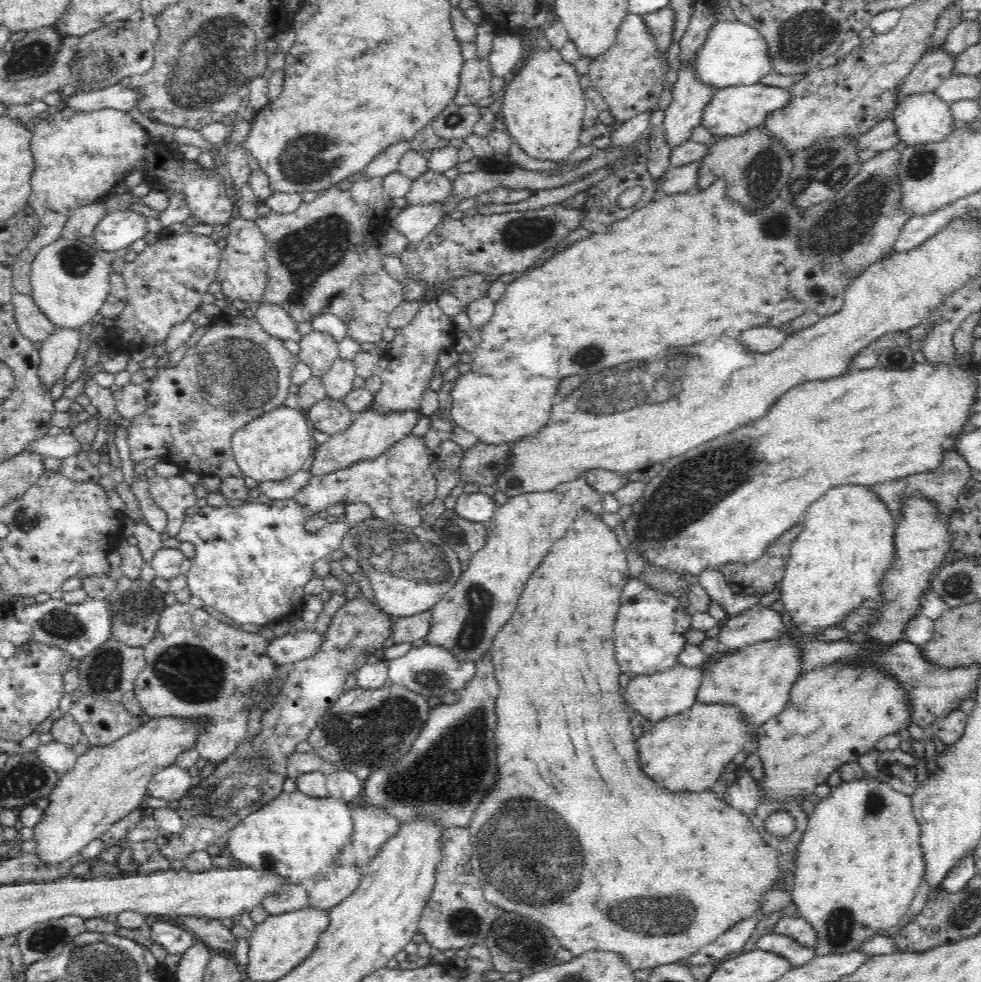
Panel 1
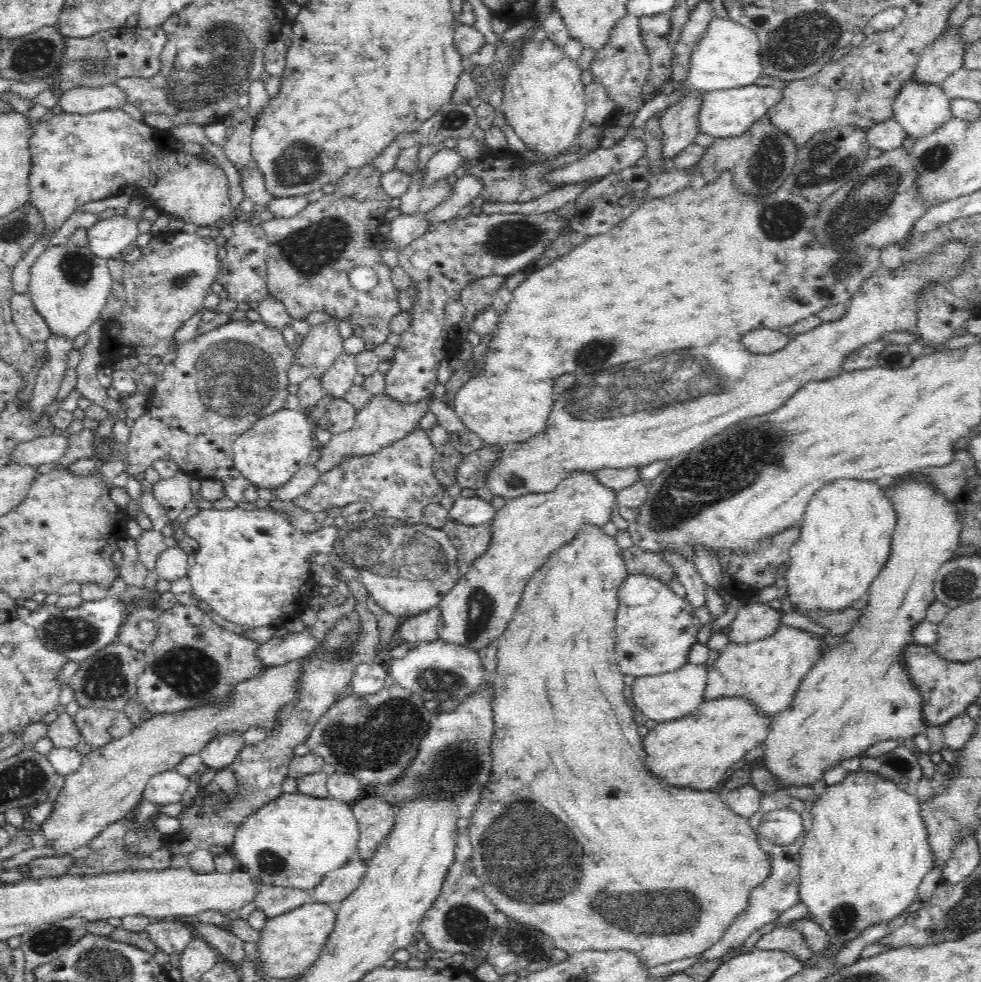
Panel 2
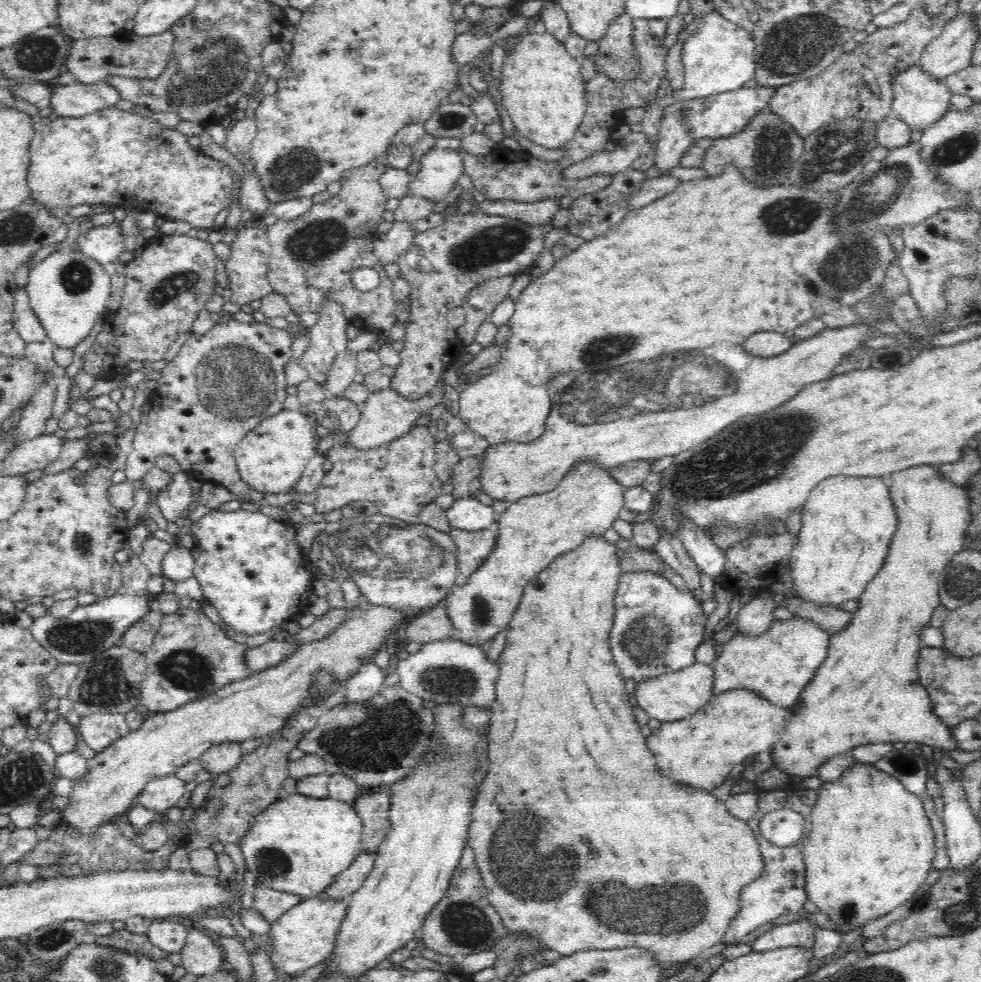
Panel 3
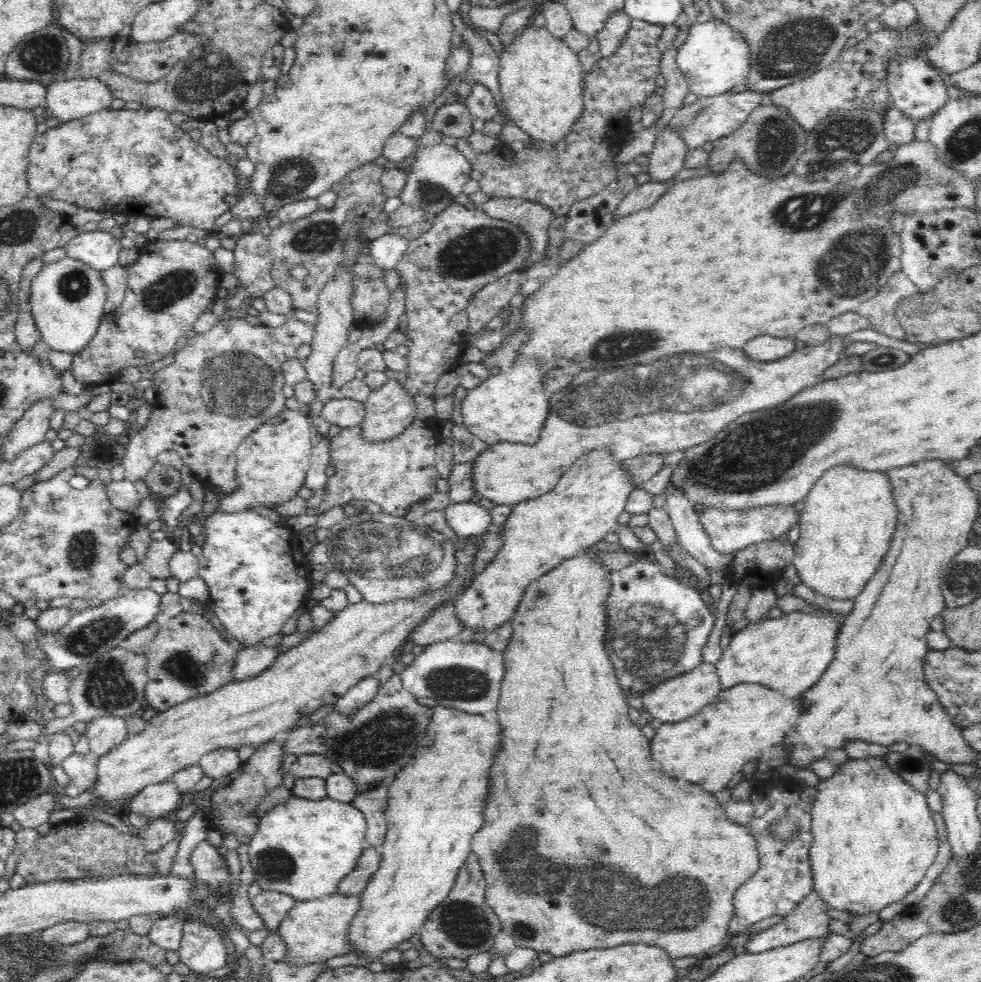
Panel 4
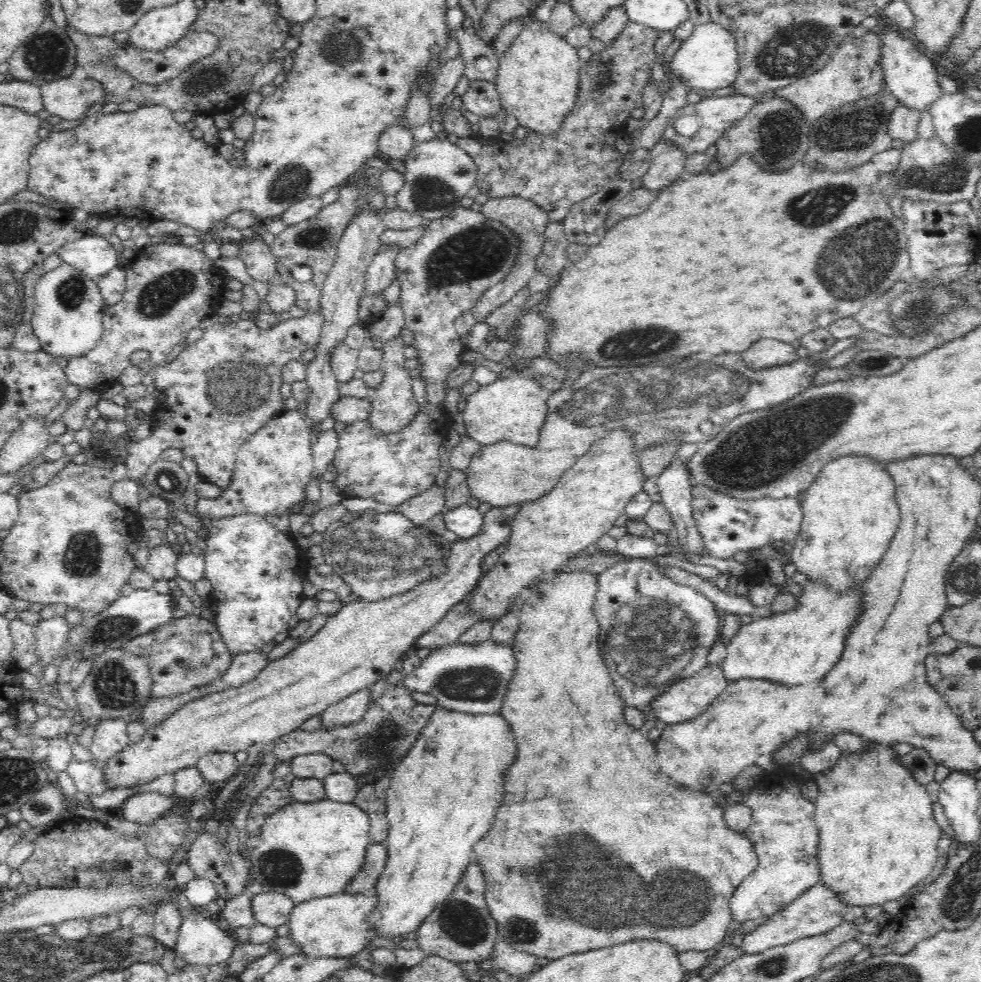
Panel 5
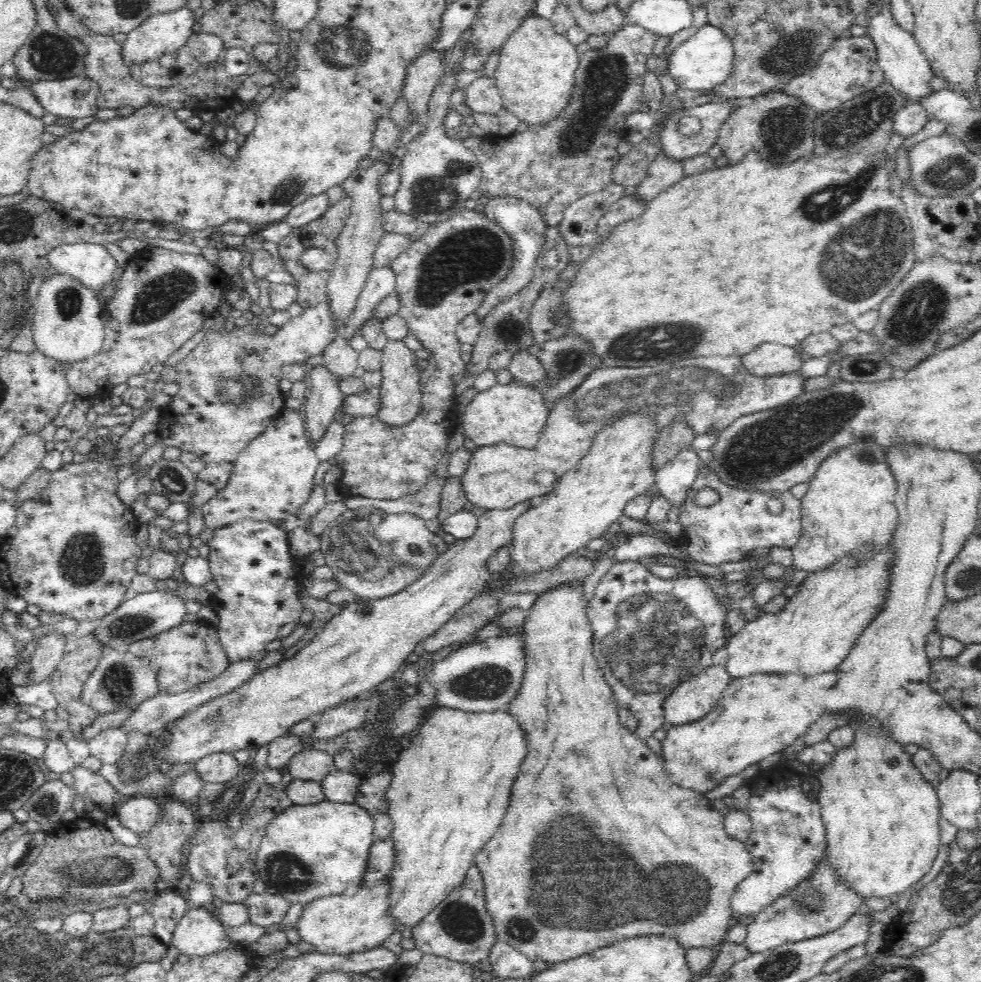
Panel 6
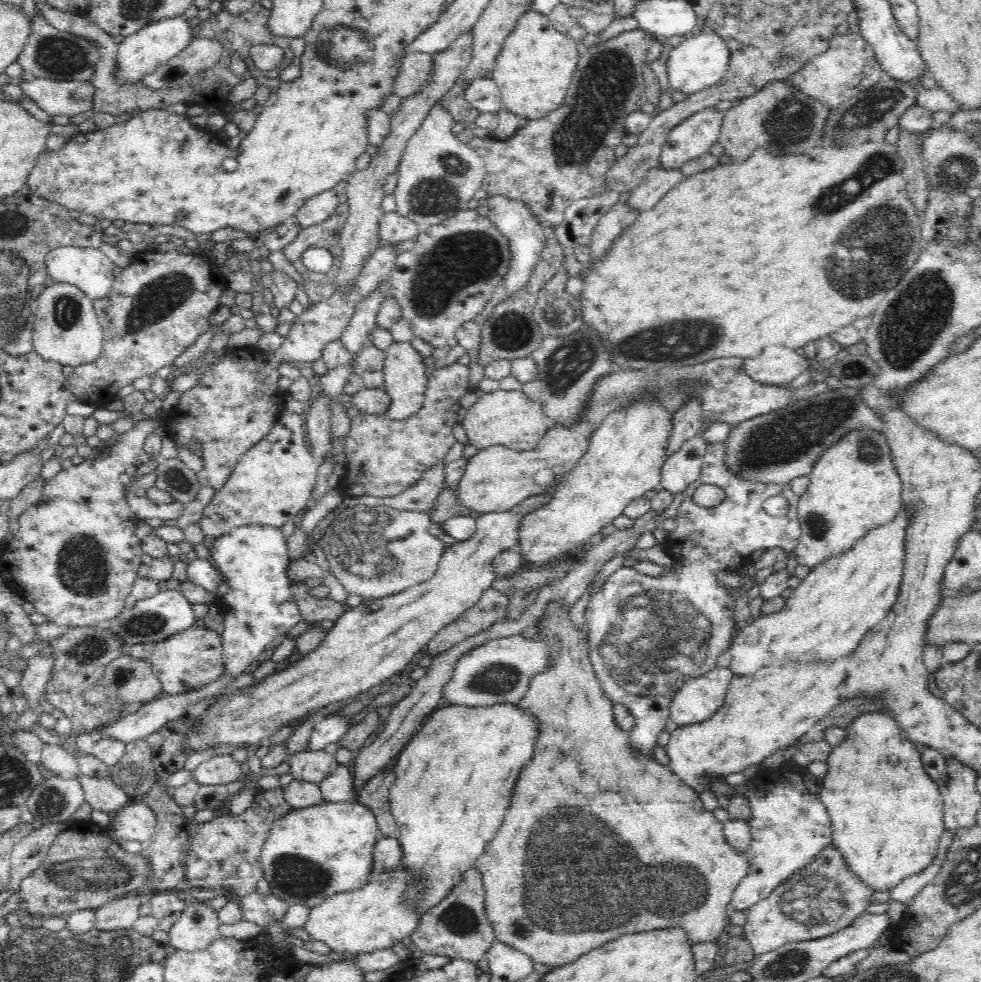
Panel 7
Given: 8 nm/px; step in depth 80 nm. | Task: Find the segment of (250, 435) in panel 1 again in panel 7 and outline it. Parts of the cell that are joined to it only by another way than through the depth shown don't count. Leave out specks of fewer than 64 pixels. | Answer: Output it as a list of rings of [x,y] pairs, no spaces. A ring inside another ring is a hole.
[[[283,408],[270,434],[243,454],[231,478],[205,506],[199,520],[204,536],[218,540],[240,526],[252,524],[281,529],[286,522],[292,522],[308,506],[321,467],[306,446],[306,436],[305,414]]]

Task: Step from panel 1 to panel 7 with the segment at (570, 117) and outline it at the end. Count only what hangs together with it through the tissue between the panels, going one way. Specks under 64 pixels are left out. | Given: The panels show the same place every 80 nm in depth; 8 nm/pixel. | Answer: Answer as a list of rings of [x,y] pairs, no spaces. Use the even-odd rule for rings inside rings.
[[[533,8],[524,11],[513,31],[505,38],[491,74],[503,98],[503,106],[526,119],[556,110],[564,100],[579,61],[576,44],[577,41],[568,33],[556,30],[549,15]]]

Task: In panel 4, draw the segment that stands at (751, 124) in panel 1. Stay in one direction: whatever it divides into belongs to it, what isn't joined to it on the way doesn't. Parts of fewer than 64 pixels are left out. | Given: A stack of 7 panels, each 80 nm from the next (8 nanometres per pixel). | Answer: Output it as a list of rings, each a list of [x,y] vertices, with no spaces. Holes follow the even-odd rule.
[[[753,90],[728,91],[716,96],[698,97],[694,103],[682,106],[670,123],[690,149],[698,149],[704,142],[714,142],[732,134],[732,131],[737,131],[748,120],[752,111],[756,110],[756,107],[767,103],[767,97],[768,94],[754,93]]]

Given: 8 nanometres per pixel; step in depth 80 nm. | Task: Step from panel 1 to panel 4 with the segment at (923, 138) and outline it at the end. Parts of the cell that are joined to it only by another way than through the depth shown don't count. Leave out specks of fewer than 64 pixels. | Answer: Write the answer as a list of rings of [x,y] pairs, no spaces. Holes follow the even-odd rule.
[[[898,55],[890,60],[887,70],[887,87],[889,88],[892,106],[916,122],[930,120],[937,110],[949,99],[946,78],[927,63],[921,55]]]

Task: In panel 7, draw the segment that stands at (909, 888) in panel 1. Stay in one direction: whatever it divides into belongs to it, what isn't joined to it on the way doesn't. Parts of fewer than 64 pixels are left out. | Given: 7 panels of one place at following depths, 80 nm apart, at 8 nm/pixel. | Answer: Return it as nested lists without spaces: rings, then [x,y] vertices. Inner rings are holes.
[[[864,712],[846,726],[846,738],[825,760],[828,770],[819,795],[834,820],[832,845],[844,853],[850,867],[876,891],[890,891],[902,879],[923,871],[935,859],[945,830],[941,784],[930,777],[922,761],[923,754],[916,748],[917,743],[906,736],[892,714]]]

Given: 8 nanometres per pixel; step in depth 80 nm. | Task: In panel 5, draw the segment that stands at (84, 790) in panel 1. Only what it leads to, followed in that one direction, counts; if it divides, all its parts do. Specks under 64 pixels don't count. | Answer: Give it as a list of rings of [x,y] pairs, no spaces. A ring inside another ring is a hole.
[[[519,505],[492,507],[484,515],[483,527],[476,536],[451,543],[447,570],[439,577],[432,577],[404,594],[376,602],[350,600],[336,614],[329,616],[326,624],[309,640],[296,643],[286,656],[270,661],[251,682],[192,700],[164,721],[148,726],[146,734],[139,742],[130,742],[120,753],[105,761],[102,773],[106,790],[135,788],[140,784],[148,784],[164,774],[174,774],[183,768],[197,766],[200,758],[211,753],[246,751],[251,759],[256,760],[268,743],[301,728],[309,718],[324,713],[328,707],[358,693],[360,689],[374,685],[382,676],[390,675],[390,670],[402,658],[402,654],[415,648],[416,638],[428,633],[440,618],[476,589],[476,582],[480,581],[483,574],[480,569],[482,558],[490,553],[490,550],[507,542],[511,520],[518,510]]]

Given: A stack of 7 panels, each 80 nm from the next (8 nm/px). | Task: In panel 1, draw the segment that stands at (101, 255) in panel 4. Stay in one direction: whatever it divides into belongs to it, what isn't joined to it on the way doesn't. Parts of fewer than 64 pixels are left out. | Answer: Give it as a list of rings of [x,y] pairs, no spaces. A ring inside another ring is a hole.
[[[129,207],[123,212],[118,210],[108,214],[98,224],[93,236],[100,249],[115,254],[121,248],[129,251],[133,242],[144,239],[149,232],[148,216]]]

